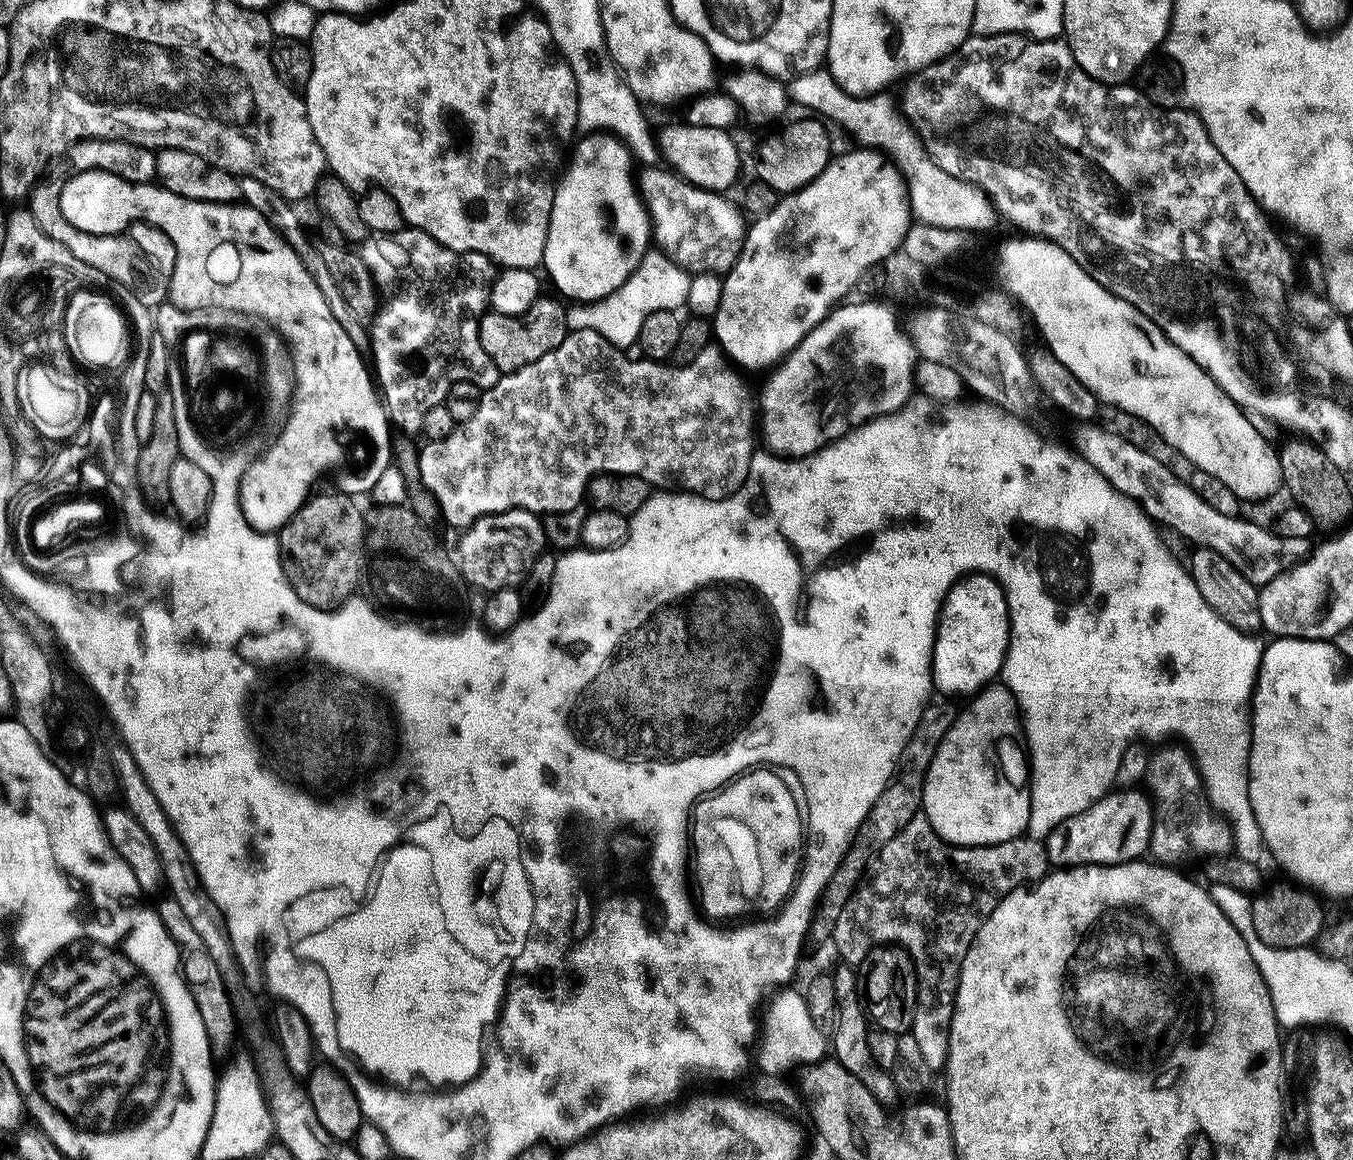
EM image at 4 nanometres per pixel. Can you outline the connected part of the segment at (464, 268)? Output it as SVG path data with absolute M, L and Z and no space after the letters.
M401 230L390 236L372 234L359 245L358 251L375 279L382 303L370 325L370 353L376 359L374 376L389 421L400 424L404 432L422 433L422 418L430 406L447 401L452 385L470 382L481 390L492 388L502 373L482 350L480 318L489 311L492 285L498 275L491 257L477 252L455 252L442 246L424 232Z

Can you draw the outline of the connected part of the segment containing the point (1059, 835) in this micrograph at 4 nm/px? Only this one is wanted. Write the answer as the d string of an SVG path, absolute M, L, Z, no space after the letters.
M1109 791L1097 804L1082 810L1082 814L1066 818L1066 822L1059 824L1046 837L1049 865L1075 868L1077 864L1129 864L1131 860L1141 859L1152 843L1154 823L1153 801L1141 792Z

